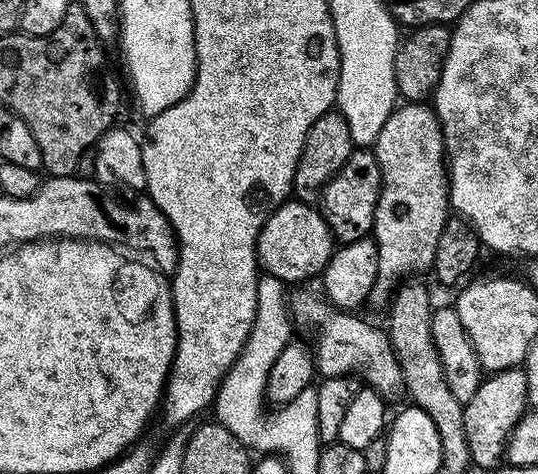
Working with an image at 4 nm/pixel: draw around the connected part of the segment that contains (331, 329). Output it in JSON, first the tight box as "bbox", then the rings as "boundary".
{"bbox":[288,288,403,396],"boundary":[[[294,288],[288,294],[288,310],[295,318],[307,318],[312,325],[318,326],[318,350],[316,349],[316,370],[322,378],[341,378],[362,374],[369,389],[383,396],[391,396],[397,390],[403,389],[402,369],[394,346],[390,343],[389,333],[362,318],[357,318],[354,312],[330,312],[321,297],[318,298],[310,288]]]}

